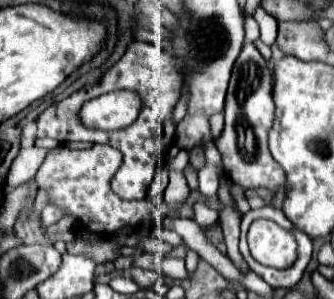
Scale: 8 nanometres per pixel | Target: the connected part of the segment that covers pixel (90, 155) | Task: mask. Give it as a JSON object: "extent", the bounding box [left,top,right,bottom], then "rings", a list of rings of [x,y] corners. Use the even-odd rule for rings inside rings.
{"extent":[35,146,155,236],"rings":[[[57,146],[35,174],[39,190],[47,194],[47,202],[57,206],[63,216],[71,216],[83,230],[99,236],[111,236],[123,228],[143,228],[155,210],[151,196],[143,200],[123,200],[111,190],[111,178],[121,166],[121,152],[111,146],[93,146],[91,150],[71,150]]]}

